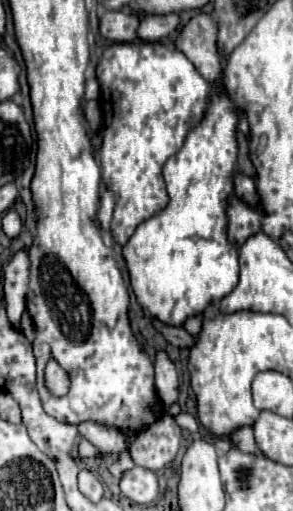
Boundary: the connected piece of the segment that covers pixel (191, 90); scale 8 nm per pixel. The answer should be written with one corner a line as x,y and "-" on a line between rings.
151,42
111,44
97,64
97,78
109,96
99,162
105,186
115,192
111,234
115,242
125,244
143,220
167,206
169,194
161,170
167,158
179,152
189,130
203,120
213,82
205,80
179,48

